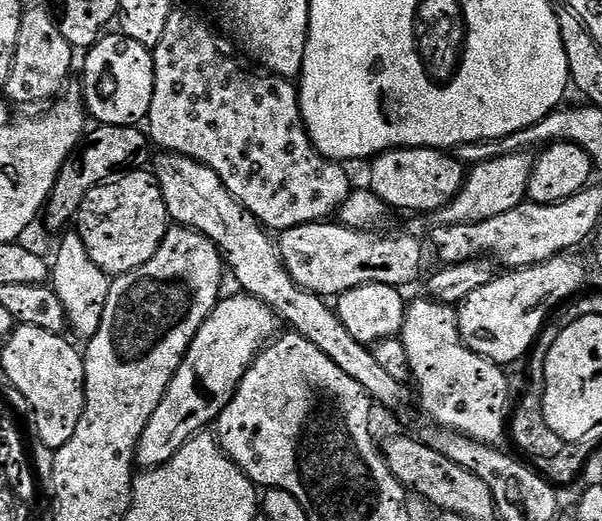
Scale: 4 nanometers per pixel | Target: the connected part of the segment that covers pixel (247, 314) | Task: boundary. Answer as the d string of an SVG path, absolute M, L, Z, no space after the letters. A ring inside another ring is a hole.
M224 295L213 314L205 318L201 330L197 330L197 338L193 338L177 374L173 374L173 382L165 390L165 398L161 398L161 406L153 410L153 418L149 418L149 426L145 426L135 448L135 463L140 469L168 464L185 442L210 429L207 427L212 427L229 406L249 366L276 339L281 328L279 315L257 298L238 295Z

